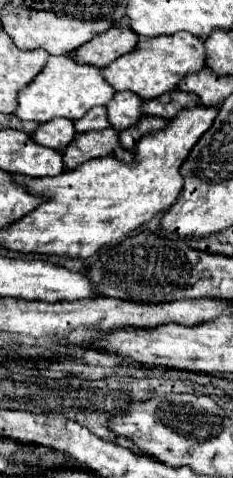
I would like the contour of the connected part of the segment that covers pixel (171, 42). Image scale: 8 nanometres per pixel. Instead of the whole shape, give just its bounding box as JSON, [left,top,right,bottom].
[101,32,205,100]

